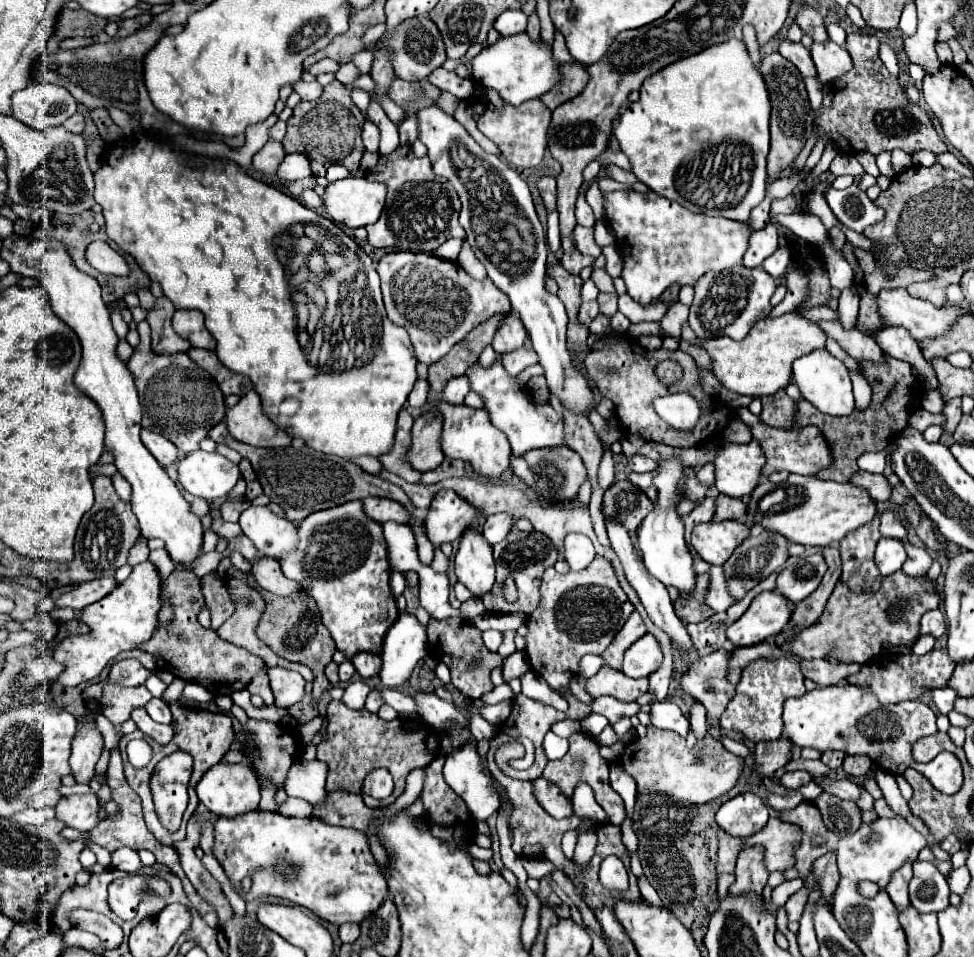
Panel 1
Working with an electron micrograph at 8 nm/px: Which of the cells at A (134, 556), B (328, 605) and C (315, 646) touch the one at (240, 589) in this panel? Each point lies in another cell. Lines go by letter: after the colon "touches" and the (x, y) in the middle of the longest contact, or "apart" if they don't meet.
A: apart
B: apart
C: touches (259, 620)

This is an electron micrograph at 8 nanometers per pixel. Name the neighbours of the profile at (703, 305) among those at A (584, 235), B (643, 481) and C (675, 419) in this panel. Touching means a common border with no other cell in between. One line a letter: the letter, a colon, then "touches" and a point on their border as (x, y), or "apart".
A: apart
B: apart
C: apart

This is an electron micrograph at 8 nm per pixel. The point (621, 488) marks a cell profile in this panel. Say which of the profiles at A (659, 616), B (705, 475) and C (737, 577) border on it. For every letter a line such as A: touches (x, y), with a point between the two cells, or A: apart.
A: touches (622, 524)
B: apart
C: apart

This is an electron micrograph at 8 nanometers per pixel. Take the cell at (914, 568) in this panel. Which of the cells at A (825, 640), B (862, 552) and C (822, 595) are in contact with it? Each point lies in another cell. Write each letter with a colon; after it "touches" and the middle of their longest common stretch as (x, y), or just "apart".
A: touches (912, 575)
B: apart
C: apart

